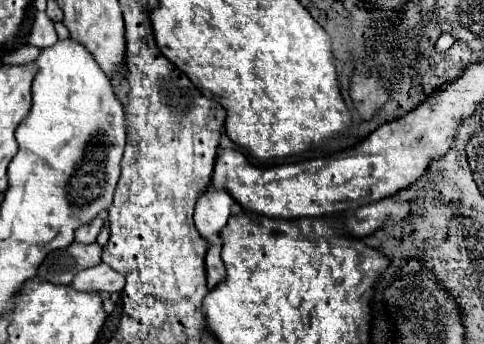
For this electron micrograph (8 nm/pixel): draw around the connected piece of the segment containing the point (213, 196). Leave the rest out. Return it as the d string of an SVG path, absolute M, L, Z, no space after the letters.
M209 185L199 195L195 205L195 225L205 239L209 239L211 235L223 229L223 225L229 221L231 205L233 205L233 197L227 191L217 189L213 185Z

